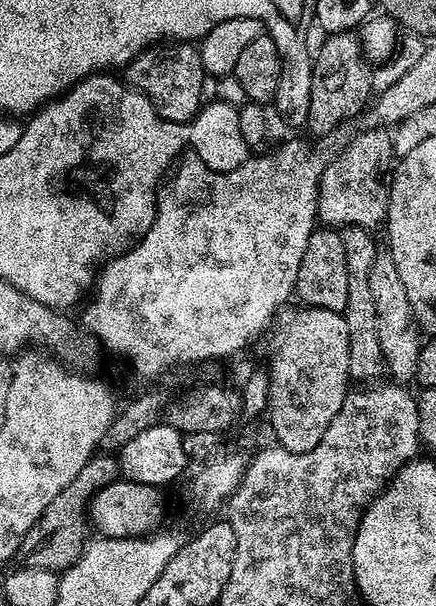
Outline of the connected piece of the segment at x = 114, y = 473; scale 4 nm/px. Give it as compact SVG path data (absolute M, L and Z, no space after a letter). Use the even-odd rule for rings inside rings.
M95 454L91 456L84 470L80 470L80 474L76 474L76 478L72 478L72 482L68 482L68 486L64 486L64 490L60 490L56 498L52 498L52 503L48 506L48 510L44 510L36 526L32 526L28 534L24 534L18 550L23 557L26 555L25 567L49 568L50 571L57 573L72 567L88 543L86 532L88 533L90 497L95 492L99 492L105 484L119 479L119 476L118 461L113 455Z

